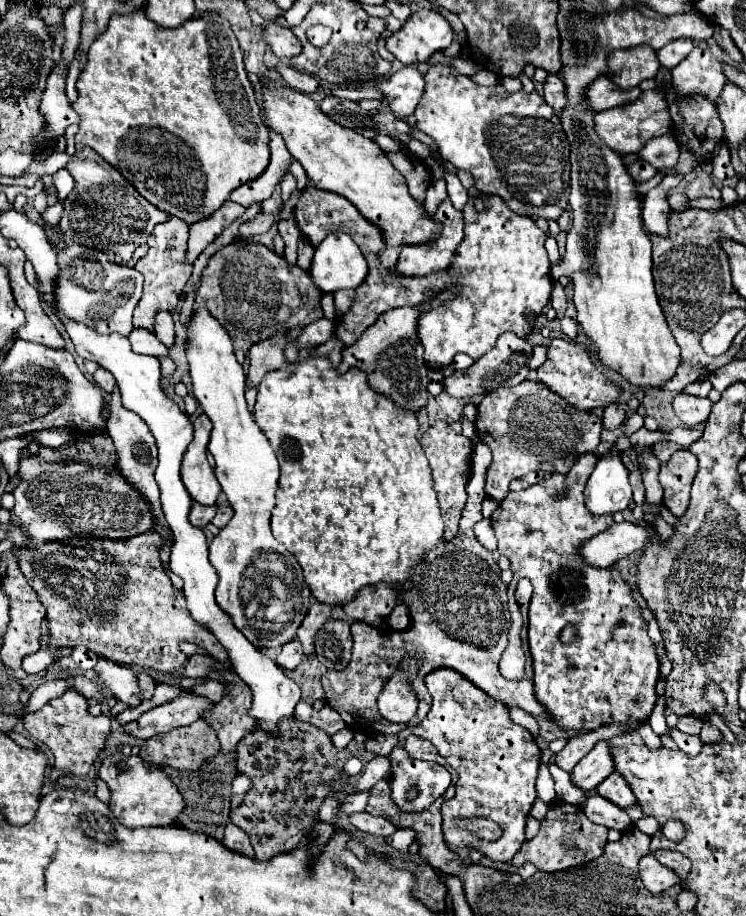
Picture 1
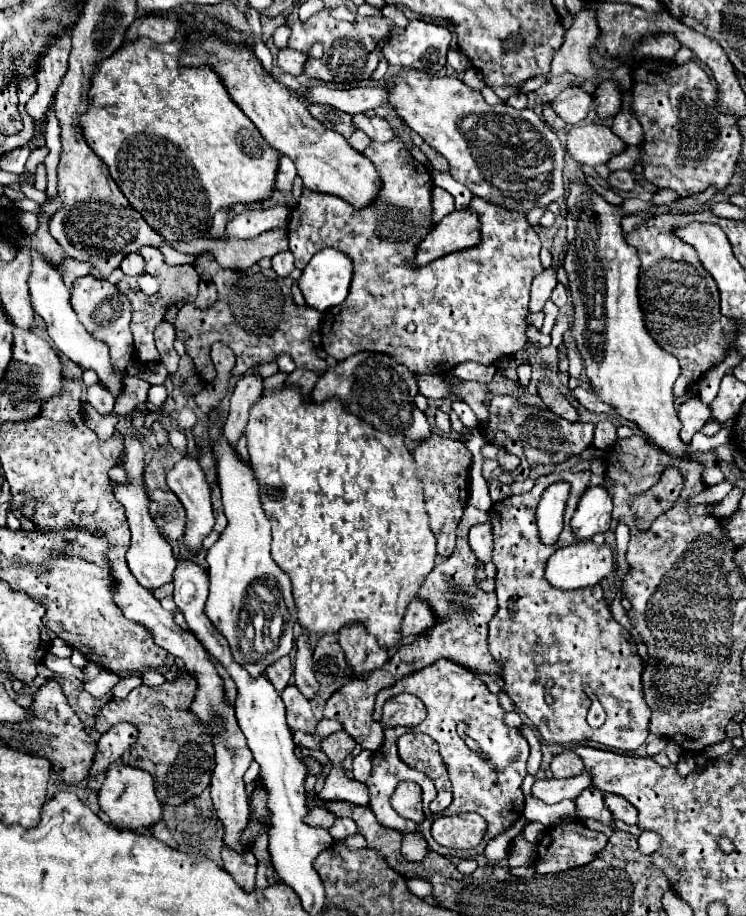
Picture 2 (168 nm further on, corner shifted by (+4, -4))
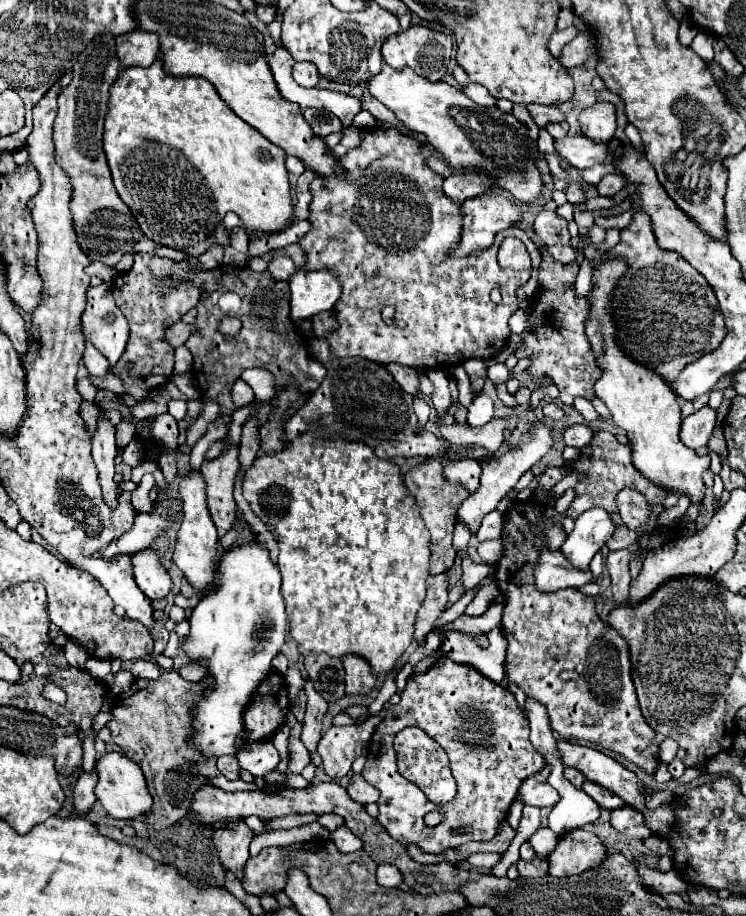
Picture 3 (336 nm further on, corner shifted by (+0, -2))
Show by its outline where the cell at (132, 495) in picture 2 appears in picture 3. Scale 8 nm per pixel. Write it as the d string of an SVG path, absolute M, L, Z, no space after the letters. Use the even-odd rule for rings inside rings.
M144 549L132 555L132 565L134 565L136 585L150 601L164 599L170 593L172 579L166 573L166 569L160 565L160 559L154 551Z

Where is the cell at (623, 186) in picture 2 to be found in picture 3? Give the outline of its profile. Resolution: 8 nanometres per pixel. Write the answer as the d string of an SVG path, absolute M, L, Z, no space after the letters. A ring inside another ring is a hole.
M610 173L610 175L604 175L604 177L602 177L602 181L596 185L596 189L598 189L598 193L600 193L602 197L614 197L624 185L626 185L626 181L624 181L622 175Z

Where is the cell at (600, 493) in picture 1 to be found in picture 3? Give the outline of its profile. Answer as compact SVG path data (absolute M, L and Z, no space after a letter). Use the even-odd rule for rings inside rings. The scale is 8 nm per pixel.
M600 507L588 509L576 519L574 531L568 535L560 551L572 563L572 567L588 571L592 557L606 545L612 533L614 523L610 515Z

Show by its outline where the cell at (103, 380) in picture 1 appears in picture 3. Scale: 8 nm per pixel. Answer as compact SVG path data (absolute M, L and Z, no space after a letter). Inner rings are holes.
M100 415L98 431L96 431L94 439L92 439L92 457L94 457L94 463L98 467L104 501L110 503L110 507L116 509L118 495L122 493L122 489L114 481L114 475L116 475L116 469L114 469L114 457L116 457L114 427L110 425L110 421L104 415Z

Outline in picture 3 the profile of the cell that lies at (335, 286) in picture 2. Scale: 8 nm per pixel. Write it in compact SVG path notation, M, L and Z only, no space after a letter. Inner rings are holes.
M328 269L296 271L290 279L290 317L294 321L310 319L316 313L330 311L340 297L340 283Z

